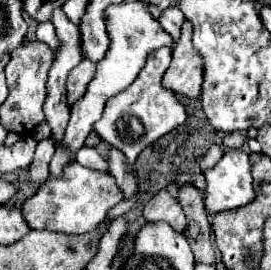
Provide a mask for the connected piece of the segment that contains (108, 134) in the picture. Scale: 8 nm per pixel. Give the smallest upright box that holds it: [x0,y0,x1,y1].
[94,48,186,166]

